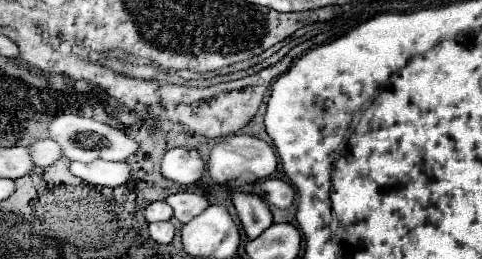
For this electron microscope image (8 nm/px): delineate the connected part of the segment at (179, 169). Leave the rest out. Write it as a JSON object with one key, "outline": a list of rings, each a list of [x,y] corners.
{"outline":[[[173,148],[163,156],[161,162],[161,174],[167,180],[177,182],[181,186],[191,186],[199,182],[203,172],[205,172],[205,164],[201,156],[197,154],[197,150],[189,150],[189,148]]]}

